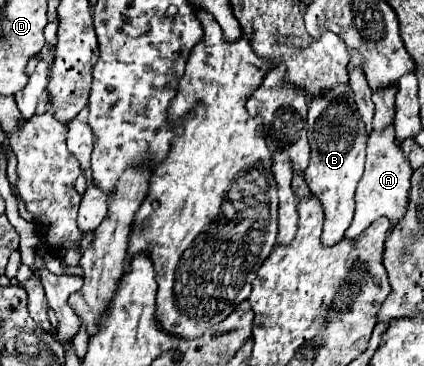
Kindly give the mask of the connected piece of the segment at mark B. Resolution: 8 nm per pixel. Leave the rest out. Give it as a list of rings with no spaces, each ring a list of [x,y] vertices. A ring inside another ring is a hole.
[[[339,84],[335,90],[327,92],[327,96],[317,96],[309,102],[309,166],[303,172],[303,178],[315,198],[319,198],[325,224],[321,242],[325,246],[333,246],[339,242],[349,228],[355,212],[355,186],[363,176],[363,162],[365,162],[365,144],[367,134],[363,122],[355,110],[353,94],[349,84]]]

